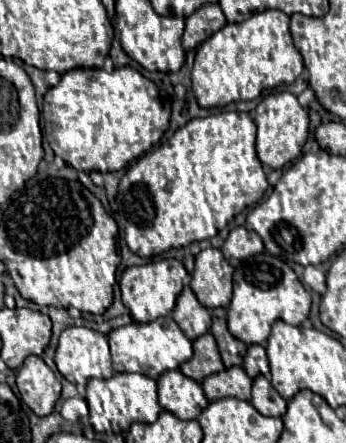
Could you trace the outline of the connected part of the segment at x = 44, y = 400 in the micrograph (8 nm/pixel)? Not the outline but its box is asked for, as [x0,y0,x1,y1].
[17,356,61,416]

